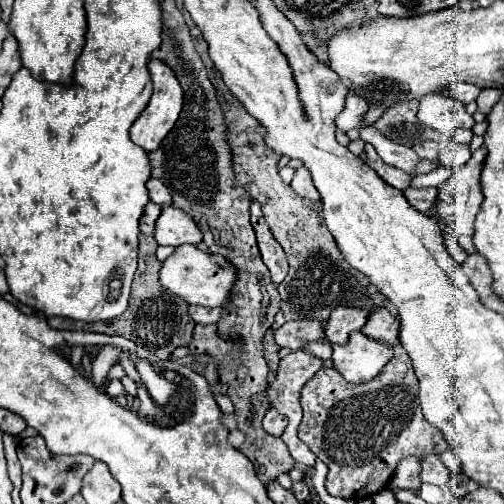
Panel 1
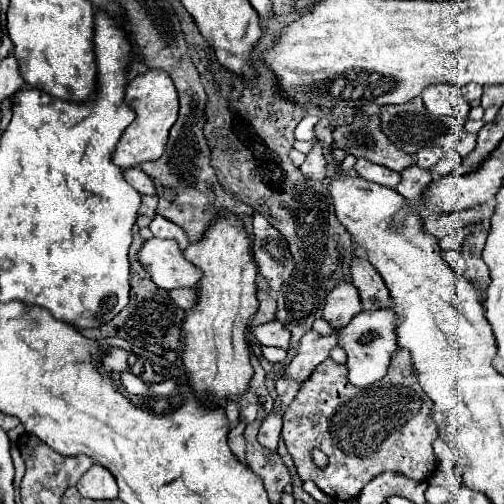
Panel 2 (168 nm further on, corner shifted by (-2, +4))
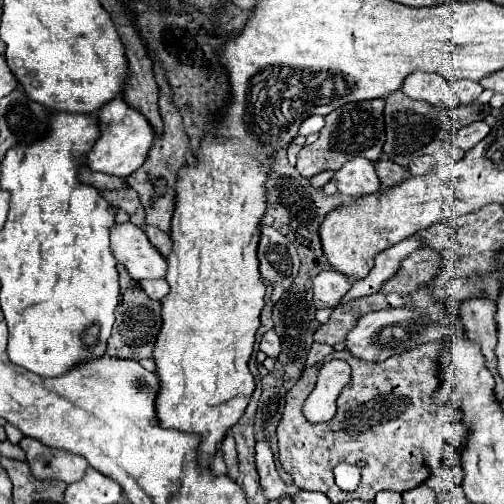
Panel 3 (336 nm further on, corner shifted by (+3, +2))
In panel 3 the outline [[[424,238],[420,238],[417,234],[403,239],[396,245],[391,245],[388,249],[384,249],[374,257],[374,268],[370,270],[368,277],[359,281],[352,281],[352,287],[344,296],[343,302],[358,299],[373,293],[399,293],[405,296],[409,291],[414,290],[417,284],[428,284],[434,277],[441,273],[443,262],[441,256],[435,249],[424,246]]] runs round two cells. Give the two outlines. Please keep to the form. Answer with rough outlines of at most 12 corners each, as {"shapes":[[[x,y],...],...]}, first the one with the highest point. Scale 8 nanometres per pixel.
{"shapes":[[[415,234],[378,253],[343,302],[379,292],[402,260],[423,248]],[[423,246],[402,260],[380,293],[405,296],[441,273],[435,249]]]}

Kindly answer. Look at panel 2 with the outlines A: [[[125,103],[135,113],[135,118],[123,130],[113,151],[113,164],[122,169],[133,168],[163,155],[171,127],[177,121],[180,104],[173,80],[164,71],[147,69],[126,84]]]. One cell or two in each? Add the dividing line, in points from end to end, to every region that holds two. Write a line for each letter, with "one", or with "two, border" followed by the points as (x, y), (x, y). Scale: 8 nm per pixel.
A: one

